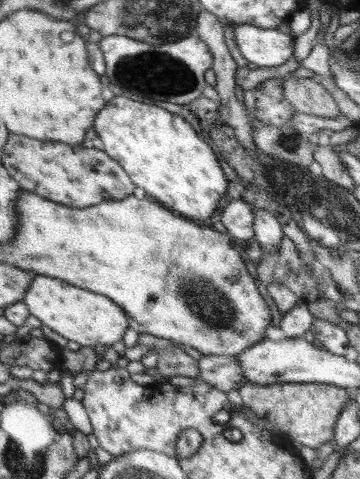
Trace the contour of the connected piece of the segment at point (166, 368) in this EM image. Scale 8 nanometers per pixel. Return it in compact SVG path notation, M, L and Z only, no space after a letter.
M172 345L158 348L156 368L162 376L199 377L198 360Z

